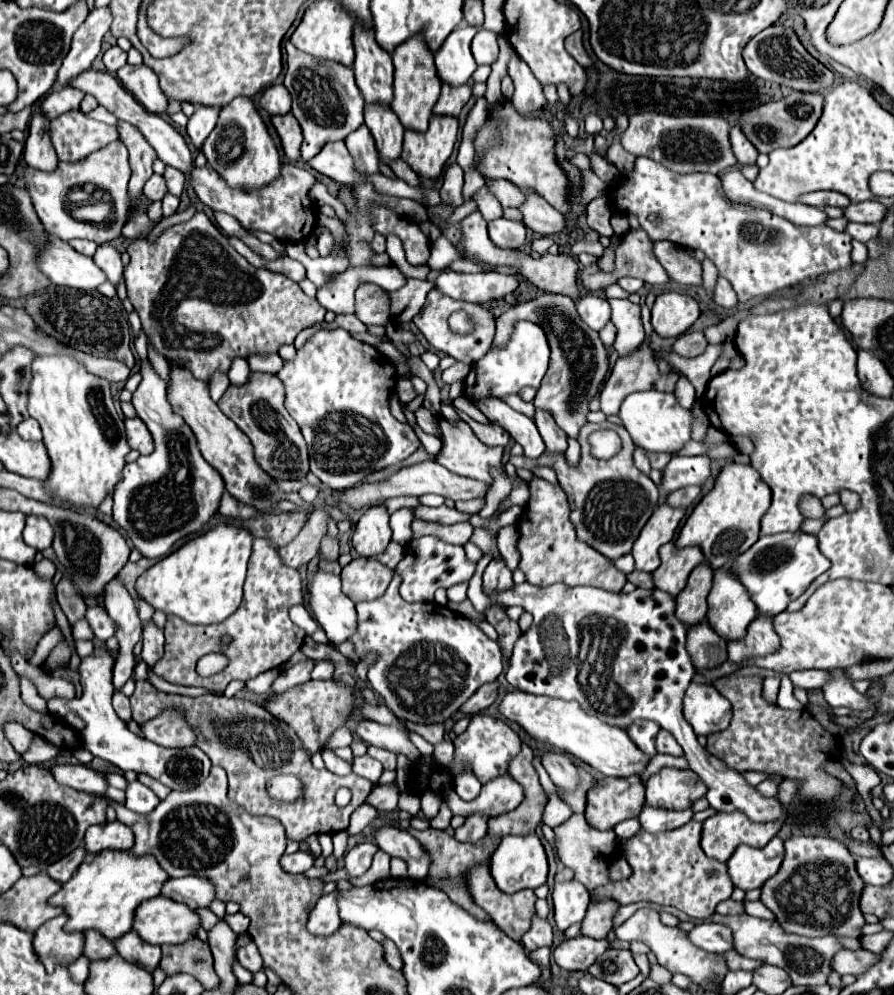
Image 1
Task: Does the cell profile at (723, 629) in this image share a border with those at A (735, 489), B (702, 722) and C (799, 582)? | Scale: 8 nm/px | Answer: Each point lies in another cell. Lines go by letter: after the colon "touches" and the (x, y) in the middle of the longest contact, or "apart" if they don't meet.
A: touches (723, 566)
B: apart
C: touches (745, 587)

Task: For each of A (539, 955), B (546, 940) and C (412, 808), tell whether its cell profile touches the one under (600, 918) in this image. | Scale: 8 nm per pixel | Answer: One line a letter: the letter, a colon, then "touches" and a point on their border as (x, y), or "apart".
A: apart
B: apart
C: apart

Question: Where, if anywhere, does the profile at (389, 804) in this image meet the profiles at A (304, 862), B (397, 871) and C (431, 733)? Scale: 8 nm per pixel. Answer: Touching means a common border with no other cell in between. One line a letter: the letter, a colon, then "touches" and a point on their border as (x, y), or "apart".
A: apart
B: apart
C: apart

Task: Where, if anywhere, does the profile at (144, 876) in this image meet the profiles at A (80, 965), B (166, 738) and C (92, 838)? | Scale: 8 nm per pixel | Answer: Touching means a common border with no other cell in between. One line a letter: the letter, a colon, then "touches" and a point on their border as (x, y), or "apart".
A: apart
B: apart
C: touches (109, 849)

